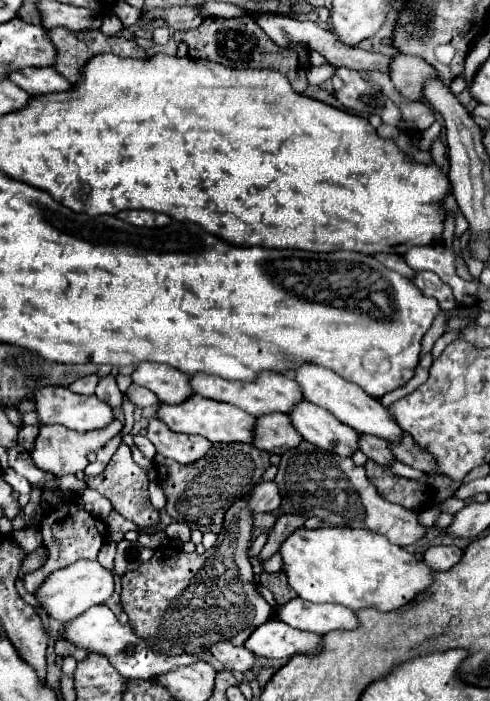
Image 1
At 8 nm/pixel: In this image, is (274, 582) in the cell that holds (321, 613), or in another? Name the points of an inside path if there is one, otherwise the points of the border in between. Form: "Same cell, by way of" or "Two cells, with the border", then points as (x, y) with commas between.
Two cells, with the border (277, 605), (287, 603), (289, 602), (289, 600), (298, 597)

